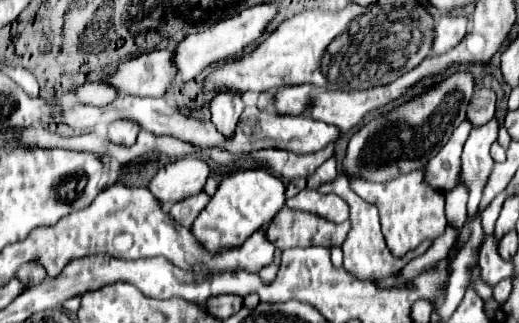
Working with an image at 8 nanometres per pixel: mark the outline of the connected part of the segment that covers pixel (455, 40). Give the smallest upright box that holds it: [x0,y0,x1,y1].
[433,16,467,54]

